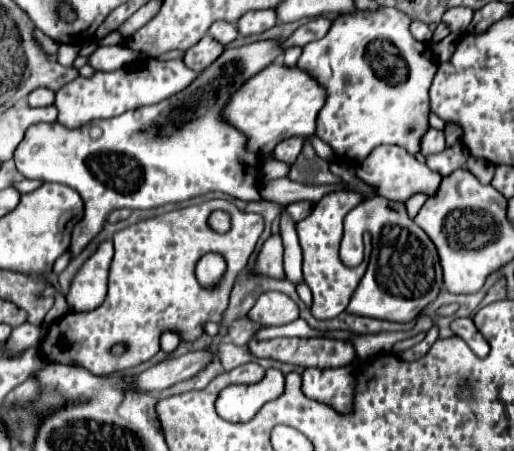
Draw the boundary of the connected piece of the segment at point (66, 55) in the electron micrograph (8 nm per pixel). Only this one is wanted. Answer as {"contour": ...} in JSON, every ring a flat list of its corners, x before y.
{"contour":[[58,46,58,54,56,54,56,60,62,64,62,66,72,66,72,62,76,60,80,52,80,46]]}

